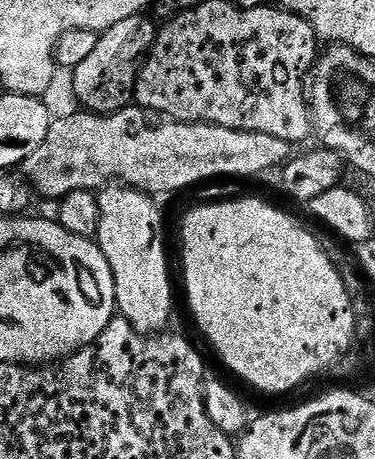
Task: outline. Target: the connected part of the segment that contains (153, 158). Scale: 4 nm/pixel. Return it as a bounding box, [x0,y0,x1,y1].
[23,108,293,200]

